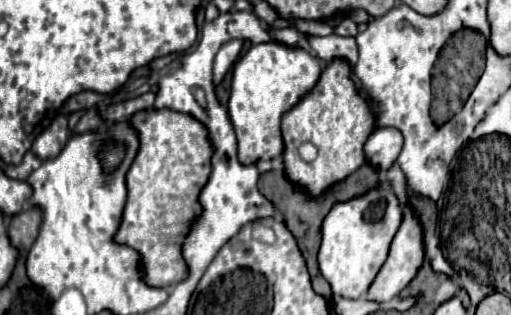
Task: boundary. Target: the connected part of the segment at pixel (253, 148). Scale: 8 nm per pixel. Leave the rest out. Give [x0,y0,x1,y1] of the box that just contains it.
[229,42,321,164]

